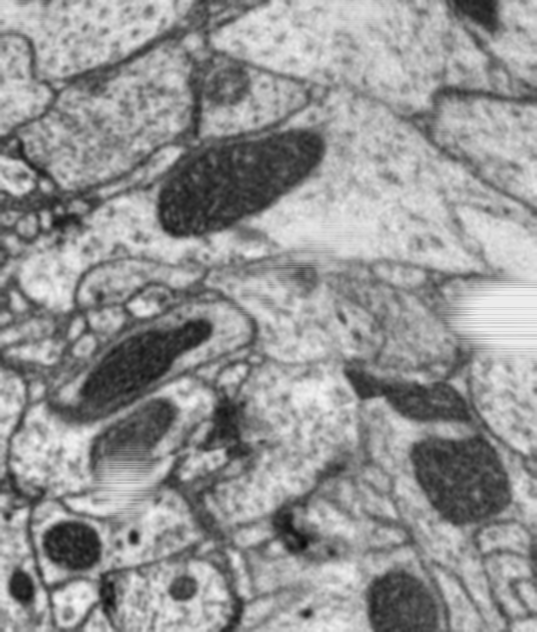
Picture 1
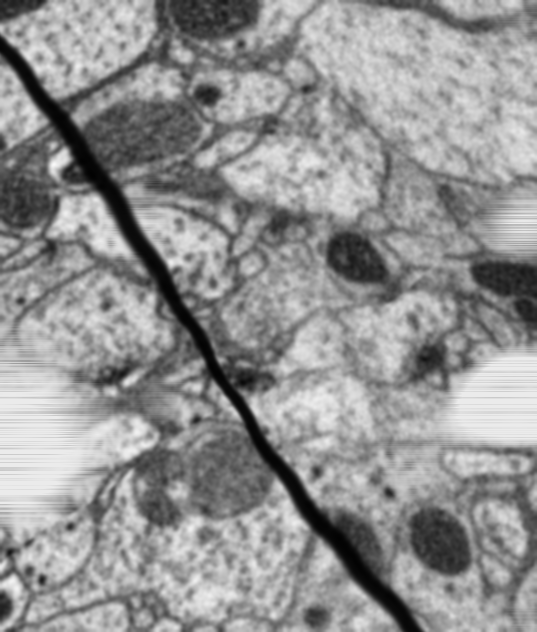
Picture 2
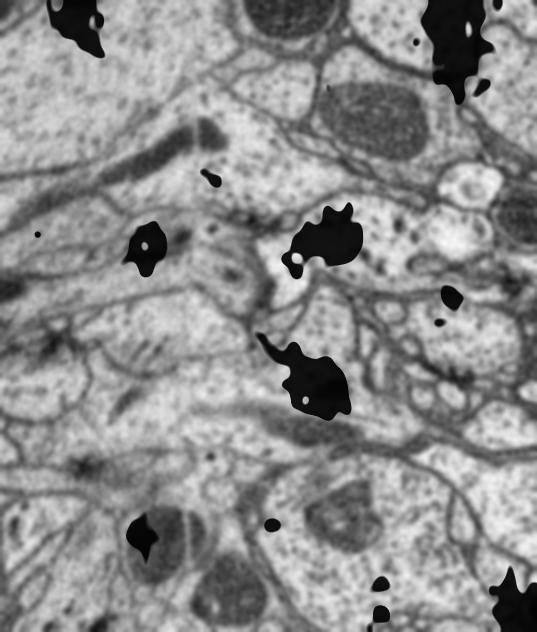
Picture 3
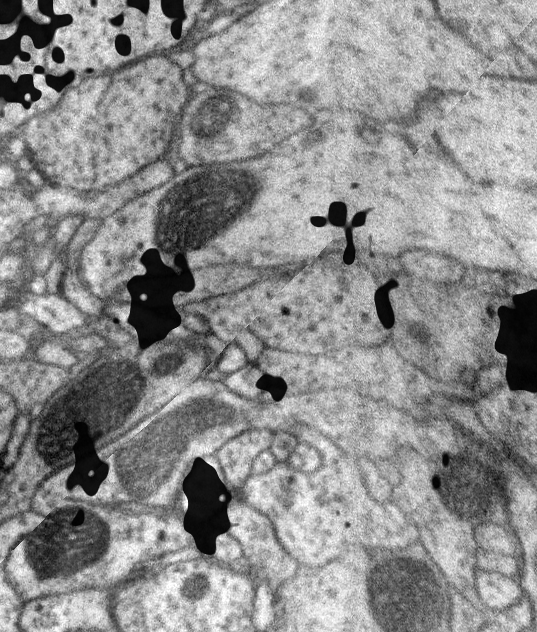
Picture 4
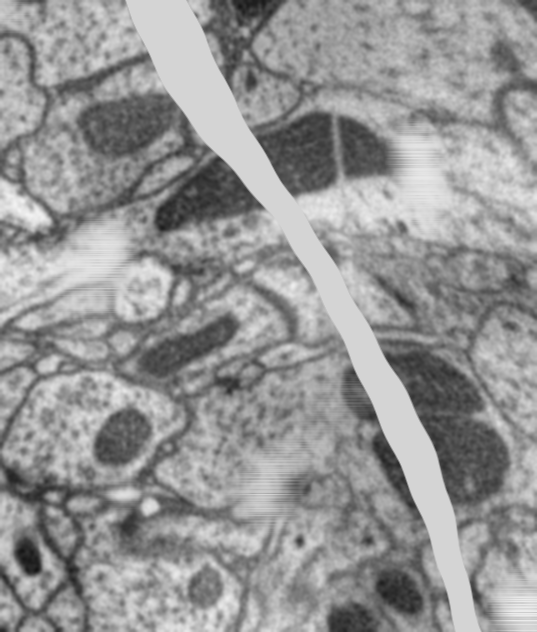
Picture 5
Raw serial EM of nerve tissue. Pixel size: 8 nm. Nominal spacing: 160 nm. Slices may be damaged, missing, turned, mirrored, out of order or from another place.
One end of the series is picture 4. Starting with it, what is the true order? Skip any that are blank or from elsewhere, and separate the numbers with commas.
4, 1, 5, 3, 2

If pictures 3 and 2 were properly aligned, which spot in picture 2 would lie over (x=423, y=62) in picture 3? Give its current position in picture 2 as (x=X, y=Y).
(x=78, y=82)

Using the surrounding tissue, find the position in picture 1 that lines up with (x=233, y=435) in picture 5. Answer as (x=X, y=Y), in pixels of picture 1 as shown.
(x=232, y=415)

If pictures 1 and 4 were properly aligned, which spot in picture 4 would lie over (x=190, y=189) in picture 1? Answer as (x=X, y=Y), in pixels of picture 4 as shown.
(x=192, y=199)

